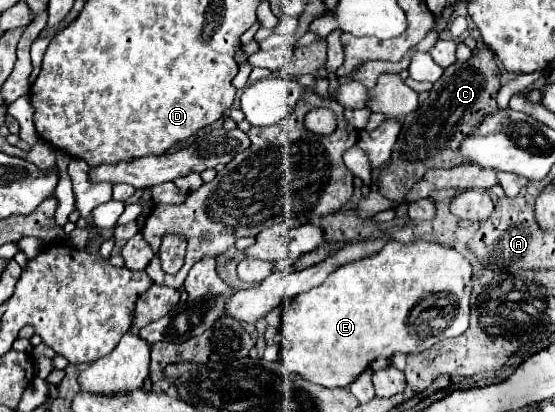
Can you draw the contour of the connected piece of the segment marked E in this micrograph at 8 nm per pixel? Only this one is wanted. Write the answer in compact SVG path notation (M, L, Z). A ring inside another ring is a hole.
M396 240L370 258L350 262L334 270L324 284L294 296L281 313L280 362L292 374L326 388L350 386L378 356L390 358L396 352L416 354L432 348L436 342L460 336L468 328L468 300L472 290L472 266L456 252L438 242L418 240L400 244Z

